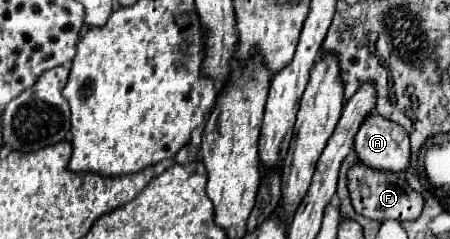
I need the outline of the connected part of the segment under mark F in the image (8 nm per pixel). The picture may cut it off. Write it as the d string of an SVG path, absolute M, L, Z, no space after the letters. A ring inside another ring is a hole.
M356 163L350 167L348 173L348 191L350 191L350 199L352 199L352 207L370 219L376 221L386 221L386 219L394 219L394 221L414 221L424 207L424 199L420 193L416 193L404 179L402 173L386 173L386 171L378 171L378 169L370 169L362 163ZM358 179L364 181L366 185L366 193L360 191L358 187Z

